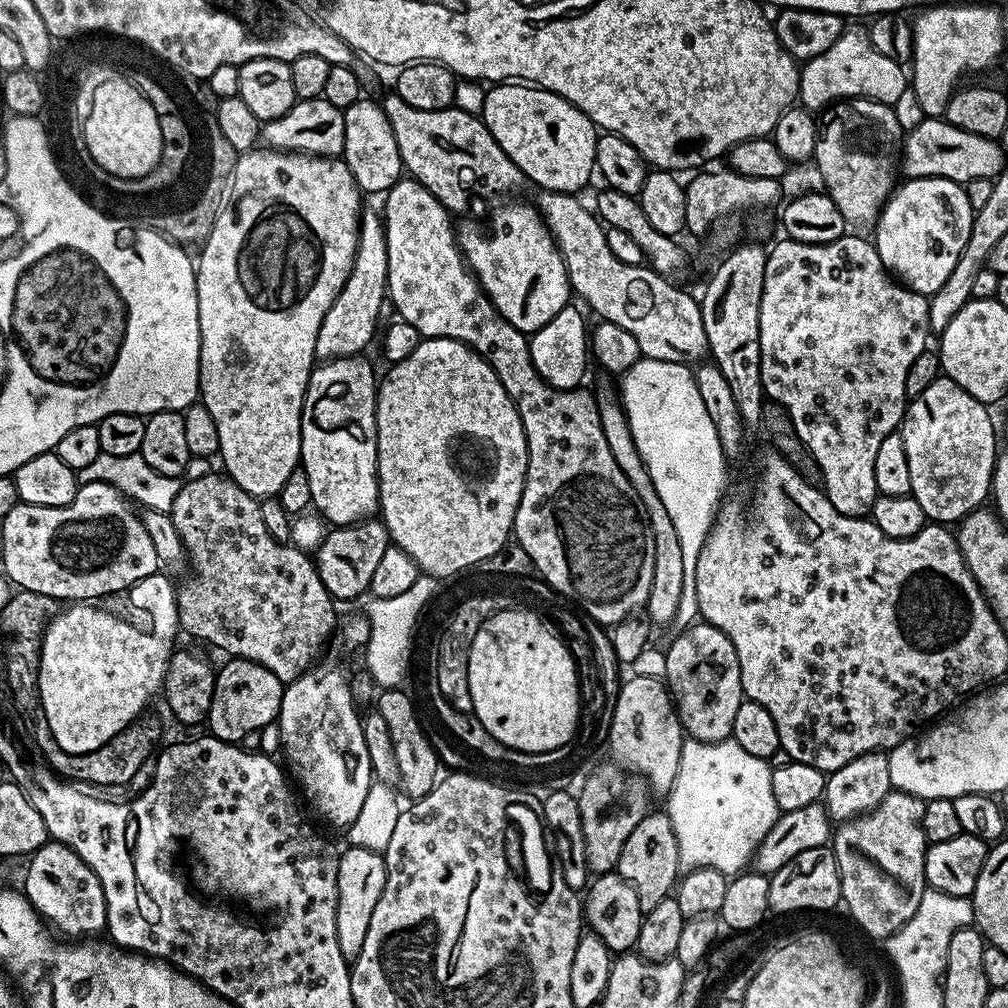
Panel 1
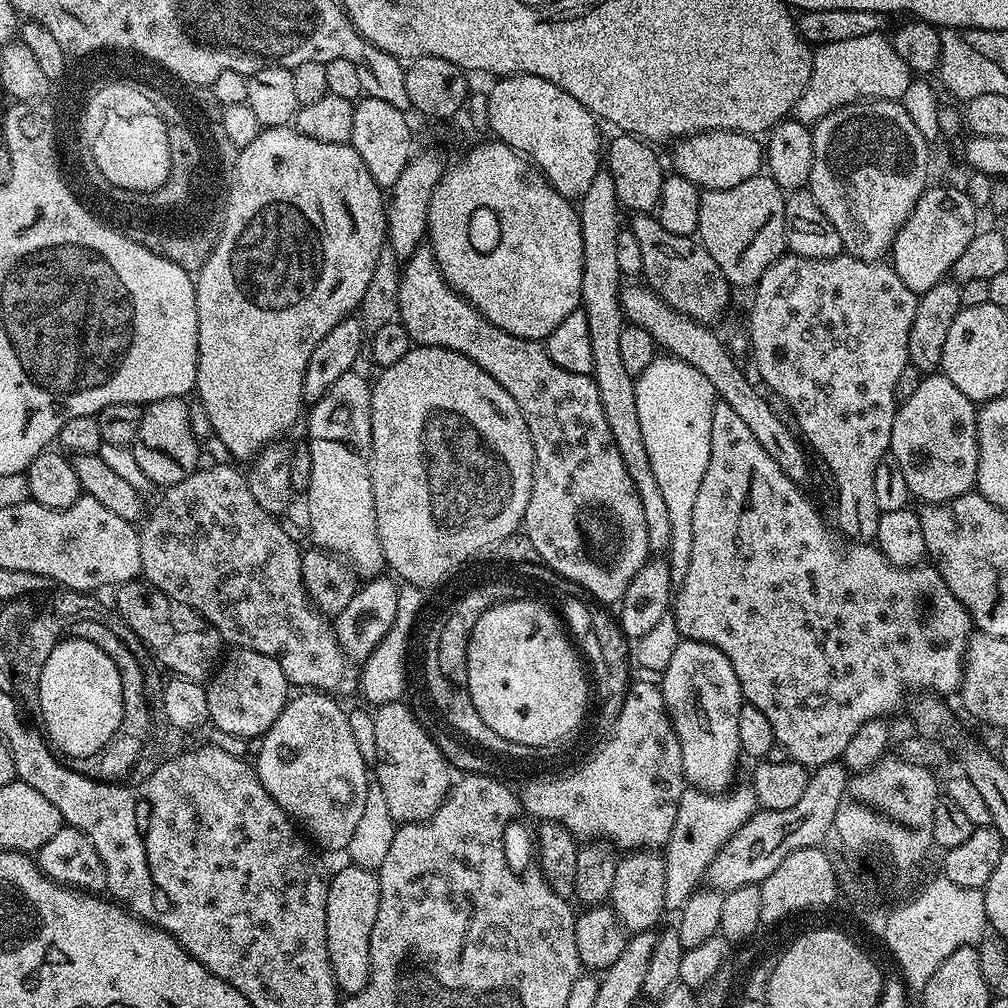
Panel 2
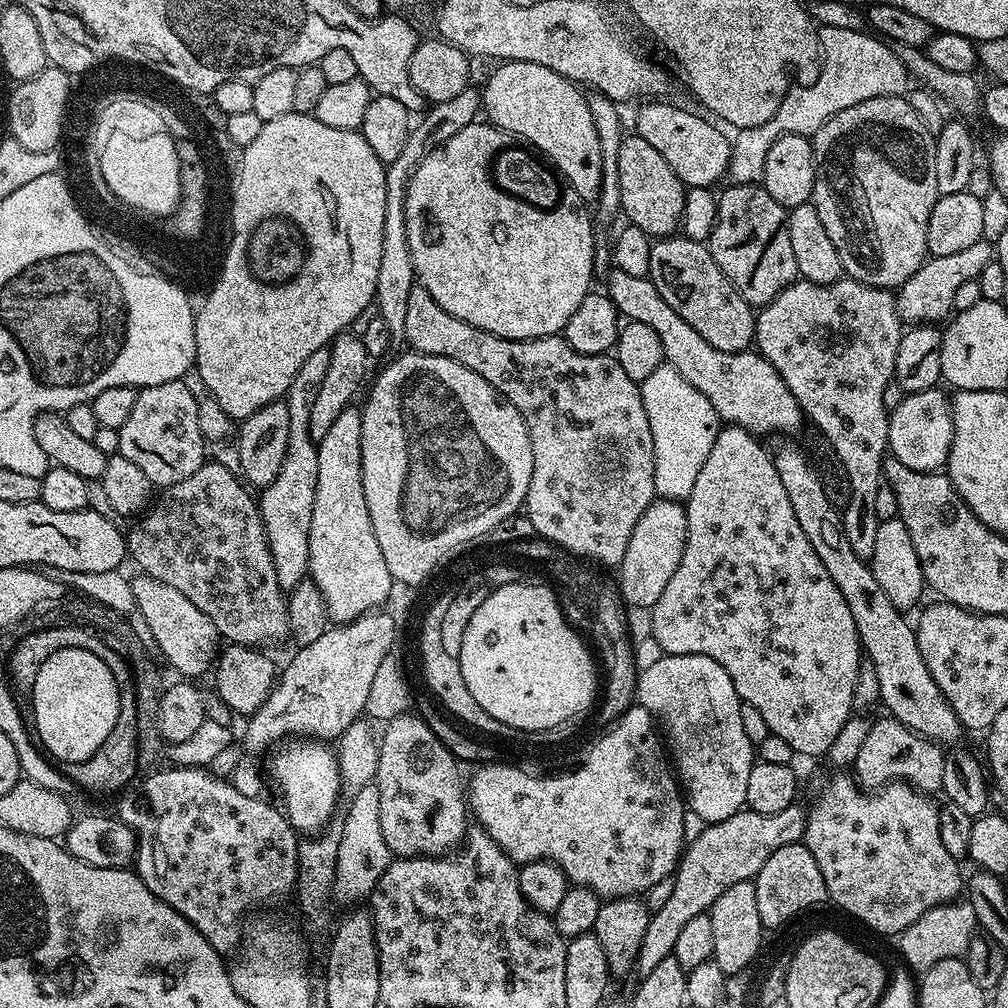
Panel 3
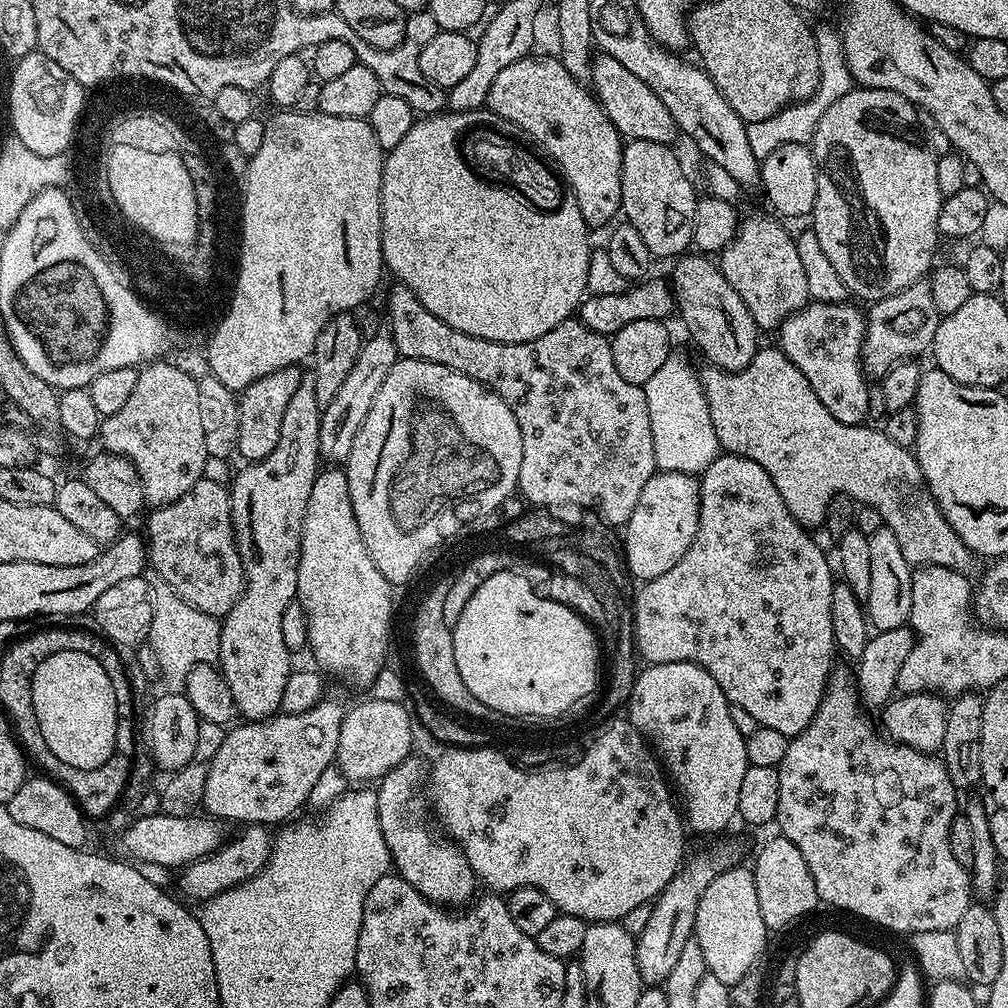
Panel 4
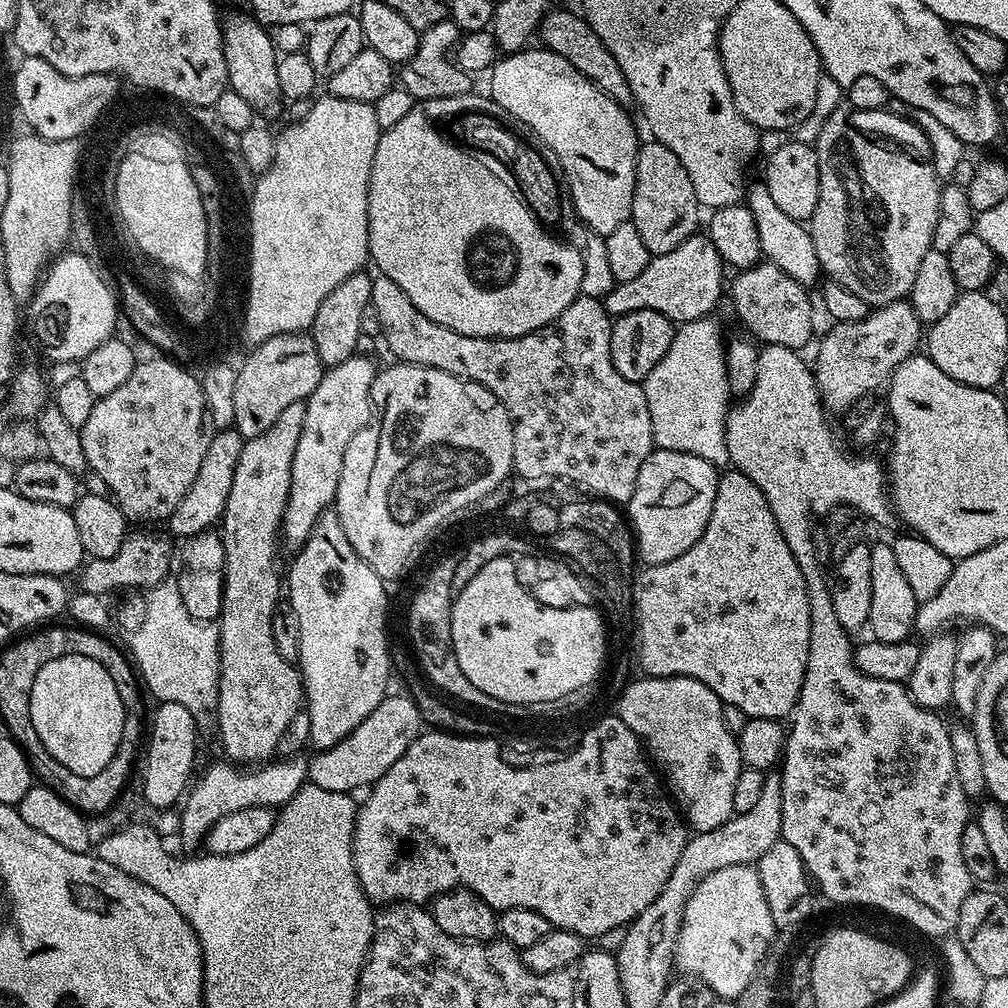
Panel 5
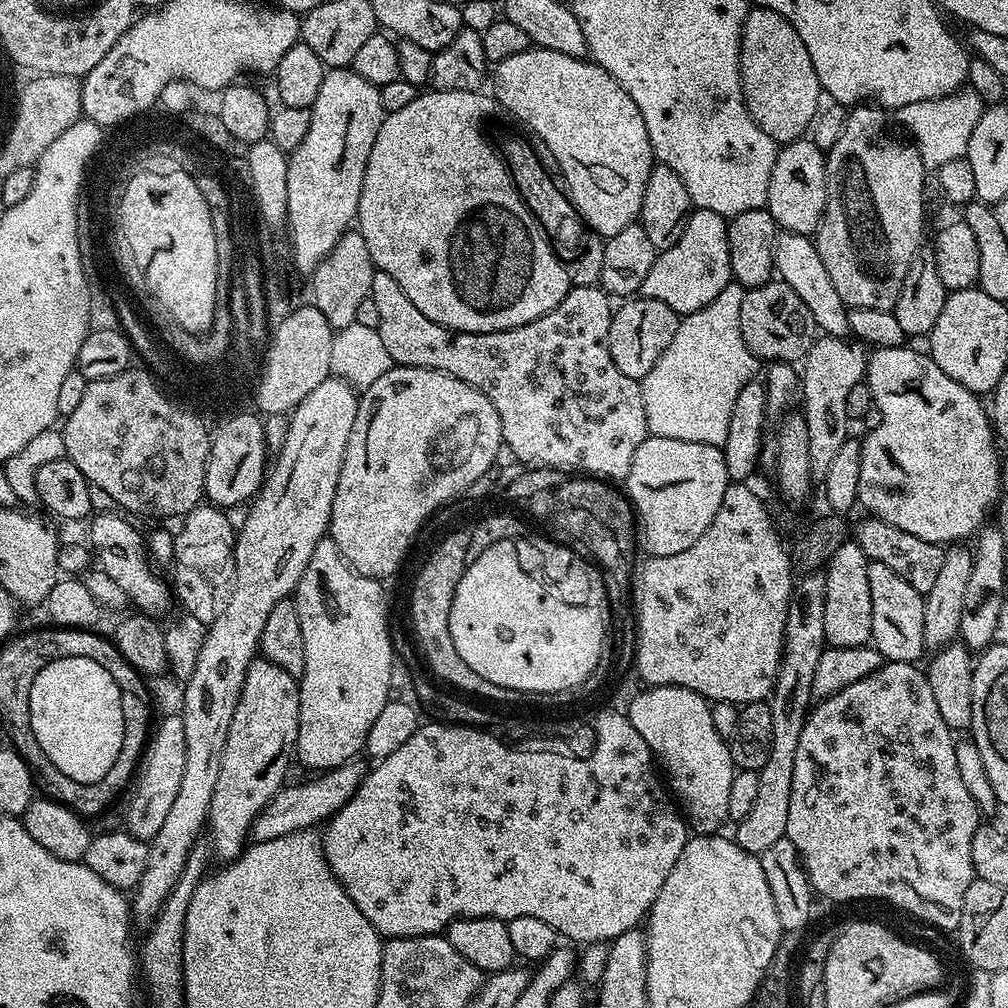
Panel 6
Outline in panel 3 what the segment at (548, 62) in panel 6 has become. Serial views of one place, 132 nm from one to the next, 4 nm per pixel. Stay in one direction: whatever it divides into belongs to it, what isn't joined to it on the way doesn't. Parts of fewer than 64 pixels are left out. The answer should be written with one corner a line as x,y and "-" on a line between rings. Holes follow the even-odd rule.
510,60
500,62
488,76
482,87
482,108
487,119
497,124
502,132
519,136
533,144
543,156
548,157
553,168
585,202
595,201
600,195
602,182
602,146
598,146
598,130
594,130
594,118
590,118
590,106
587,95
573,81
562,74
550,70
546,66
538,66
538,62
522,62

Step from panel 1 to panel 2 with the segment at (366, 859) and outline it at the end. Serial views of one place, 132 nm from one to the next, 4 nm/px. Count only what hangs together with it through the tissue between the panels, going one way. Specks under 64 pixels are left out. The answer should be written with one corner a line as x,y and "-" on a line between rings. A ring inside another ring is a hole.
348,862
345,863
345,868
340,868
336,873
331,873
328,880
328,893
326,894
326,942
328,943
328,960
332,964
332,973
336,979
336,987
341,993
351,994
360,992
366,985
370,978
370,934
374,930
374,918
378,918
378,902
380,901
380,877
371,868
360,868
357,864

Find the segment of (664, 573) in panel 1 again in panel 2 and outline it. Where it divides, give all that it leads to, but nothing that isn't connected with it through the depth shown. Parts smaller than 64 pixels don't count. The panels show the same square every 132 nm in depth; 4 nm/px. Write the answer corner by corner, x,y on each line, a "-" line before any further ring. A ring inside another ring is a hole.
607,170
594,174
594,182
586,189
578,201
580,225
582,226
582,290
580,303
586,314
586,326
590,326
590,350
592,351
591,377
598,386
598,398
602,402
602,414
606,414
606,422
614,442
618,446
618,454
622,454
622,462
626,466
626,474
634,482
638,490
638,498
642,502
642,515
646,517
646,538
648,547
653,553
665,551
670,542
670,512
666,510
666,500
662,498
662,490
658,490
658,478
654,478
654,470
650,466
650,454
646,454
646,442
642,438
642,422
638,422
638,402
636,401
636,381
626,374
620,354
622,330
626,327
624,307
620,304
622,277
618,270
618,234
622,231
620,215
622,209
620,199
614,190
614,178
610,178

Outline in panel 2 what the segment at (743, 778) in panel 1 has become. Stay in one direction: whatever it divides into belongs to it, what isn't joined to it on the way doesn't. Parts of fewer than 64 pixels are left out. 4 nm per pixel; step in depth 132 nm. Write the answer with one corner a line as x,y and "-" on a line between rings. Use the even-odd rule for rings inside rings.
739,786
723,794
700,792
689,787
678,802
678,818
674,818
674,830
662,849
666,866
666,898
664,907
669,913
679,913
685,902
701,887
708,875
710,862
722,850
722,846
757,811
756,796
751,787

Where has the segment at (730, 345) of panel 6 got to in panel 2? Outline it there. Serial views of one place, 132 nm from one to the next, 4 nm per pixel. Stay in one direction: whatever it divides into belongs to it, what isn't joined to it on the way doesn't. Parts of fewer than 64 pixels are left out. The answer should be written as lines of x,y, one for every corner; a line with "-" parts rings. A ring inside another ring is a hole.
667,354
657,355
656,359
650,362
650,366
646,366
644,373
642,373
641,376
635,377
635,381
636,401
638,402
638,422
642,422
642,438
646,442
646,454
650,454
650,466
654,470
654,478
658,478
658,490
662,490
662,498
666,500
666,510
670,512
670,542
666,549
666,559
672,583
678,586
686,578
686,570
690,562
694,498
698,498
698,486
702,486
702,474
706,474
706,466
710,462
710,418
712,417
714,406
718,403
718,397
714,390
714,386
710,386
710,378
706,378
706,374
694,370
694,366
682,362
677,356
670,356

